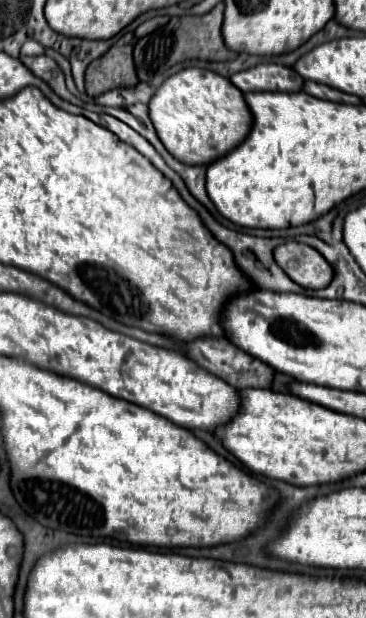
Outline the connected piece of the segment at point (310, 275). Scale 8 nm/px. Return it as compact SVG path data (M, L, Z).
M295 240L275 248L275 262L303 288L325 288L333 278L331 264L315 248Z

